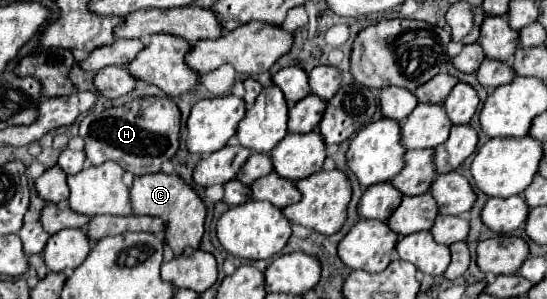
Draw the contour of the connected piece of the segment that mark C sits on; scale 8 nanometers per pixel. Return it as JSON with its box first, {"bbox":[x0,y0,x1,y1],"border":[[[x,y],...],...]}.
{"bbox":[131,174,207,256],"border":[[[145,174],[137,176],[131,186],[131,206],[135,214],[147,214],[147,216],[159,216],[165,222],[165,242],[173,248],[175,256],[183,254],[185,244],[191,248],[199,248],[203,232],[205,232],[205,218],[207,208],[199,194],[187,186],[179,174]]]}

